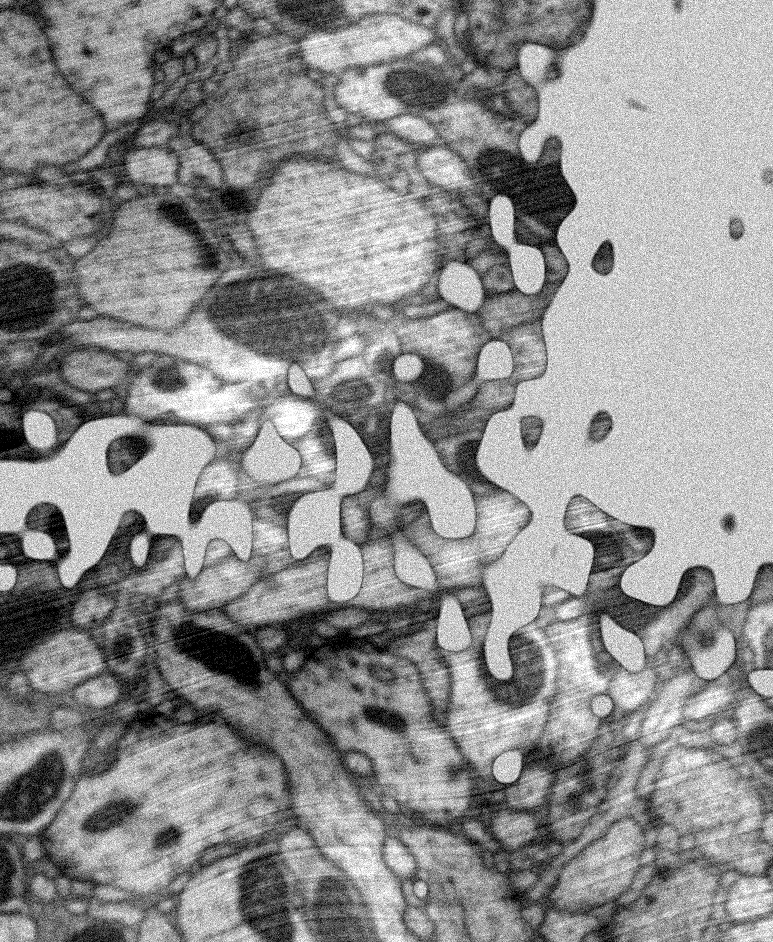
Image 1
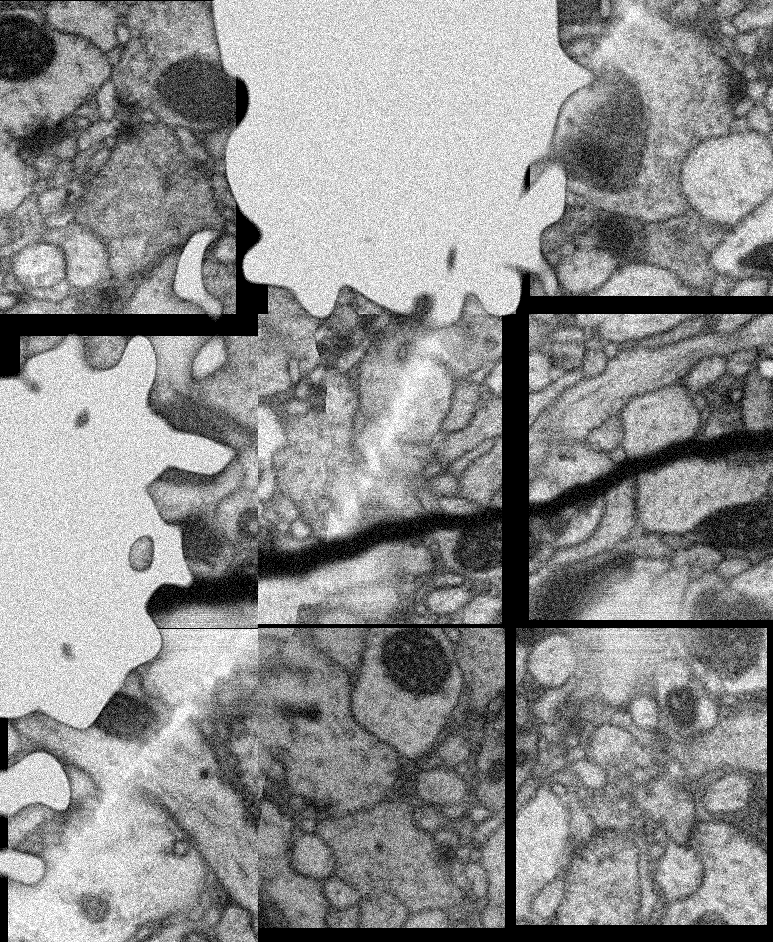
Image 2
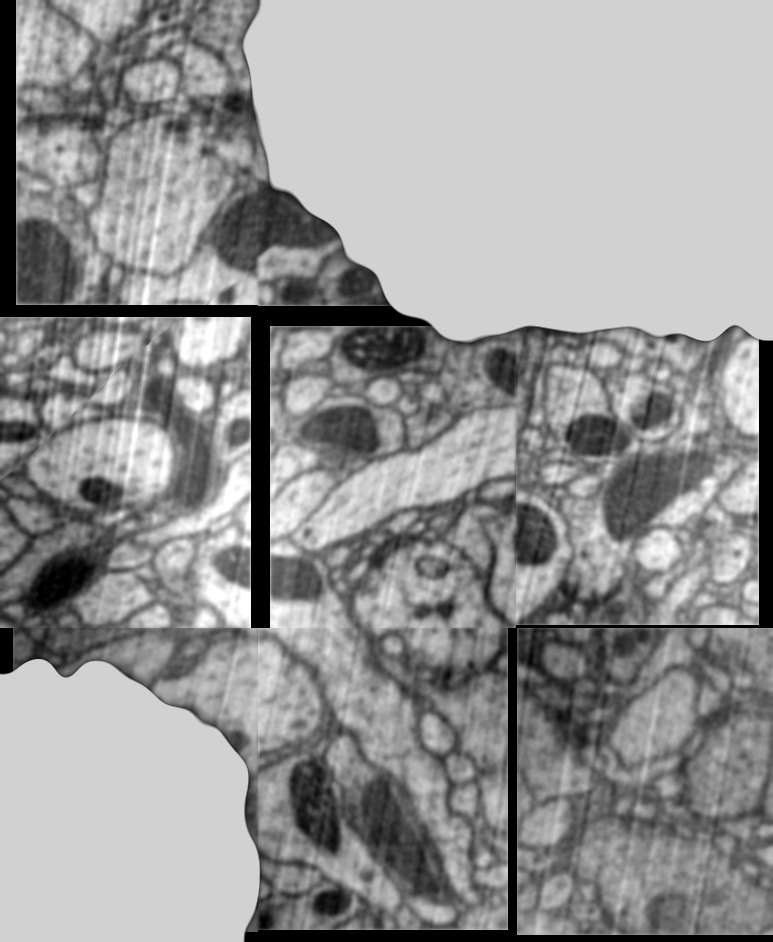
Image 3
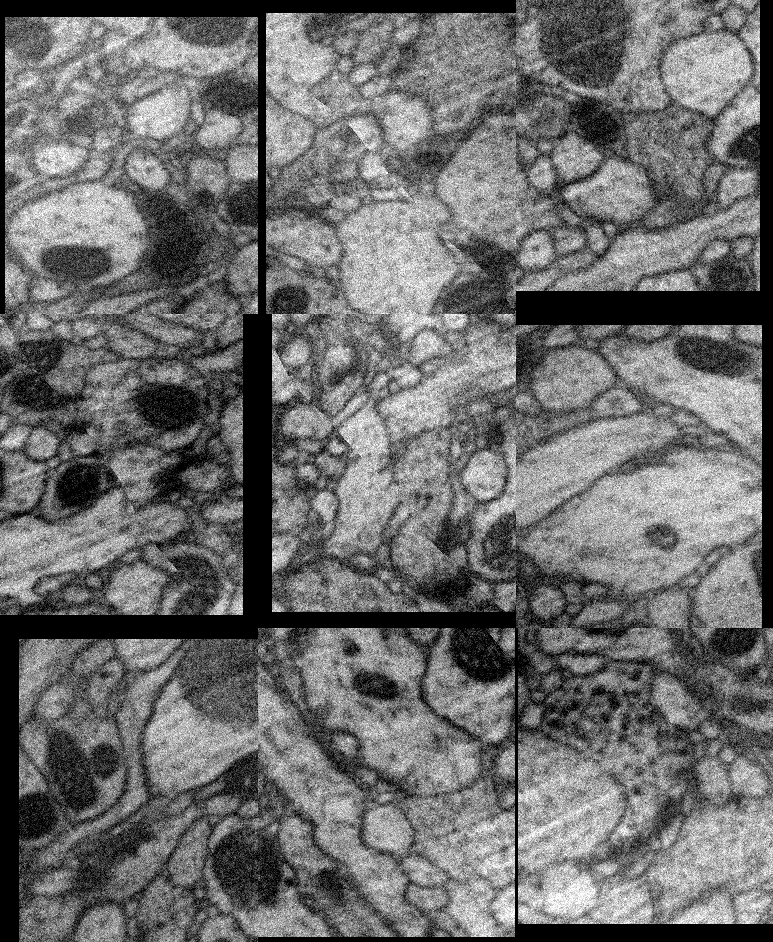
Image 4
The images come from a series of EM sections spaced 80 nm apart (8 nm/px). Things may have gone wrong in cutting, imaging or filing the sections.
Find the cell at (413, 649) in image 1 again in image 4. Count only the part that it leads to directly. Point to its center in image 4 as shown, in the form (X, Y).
(136, 587)

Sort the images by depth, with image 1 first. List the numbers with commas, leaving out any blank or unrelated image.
1, 3, 2, 4

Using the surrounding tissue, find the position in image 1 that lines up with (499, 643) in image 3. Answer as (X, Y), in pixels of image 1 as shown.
(463, 806)

